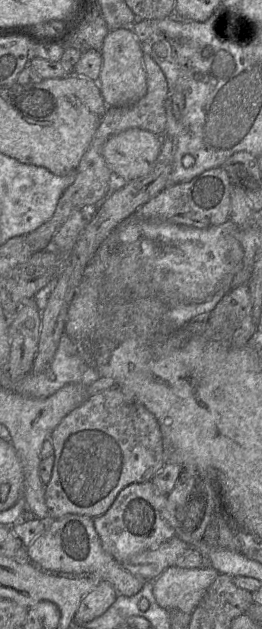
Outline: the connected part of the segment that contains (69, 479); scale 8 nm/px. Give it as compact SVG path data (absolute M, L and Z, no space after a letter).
M117 387L88 397L62 419L49 438L54 455L51 479L44 486L49 520L57 520L66 515L94 519L109 509L121 490L134 483L150 481L166 464L162 434L155 416Z

